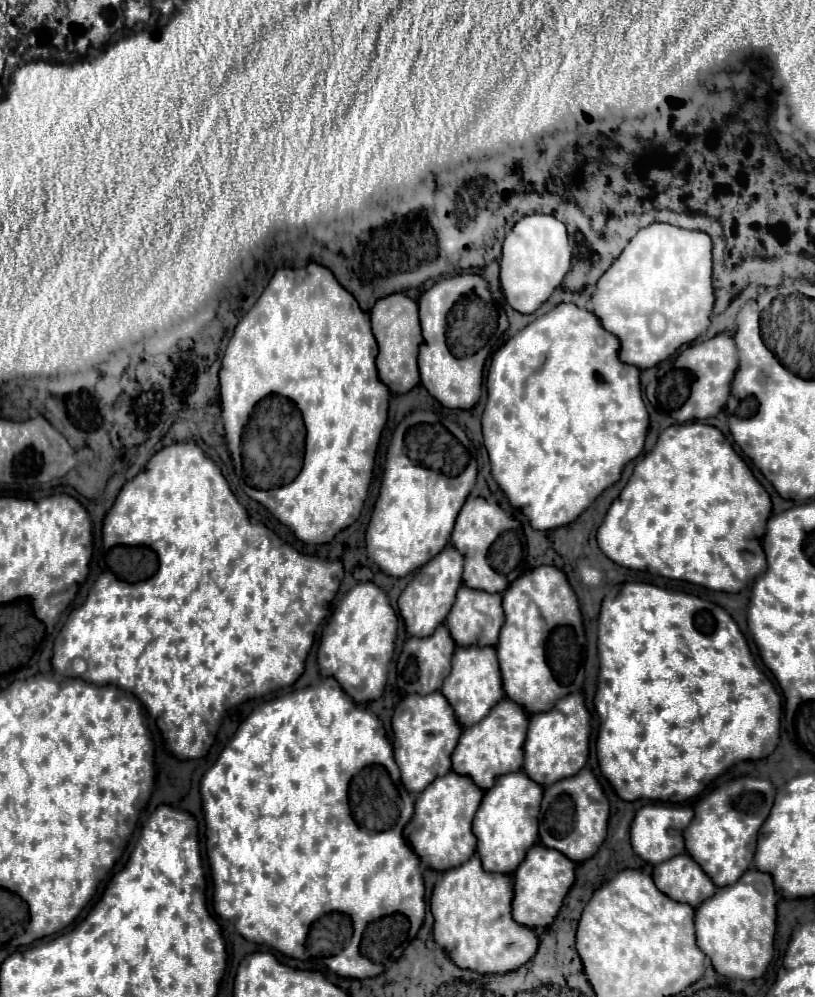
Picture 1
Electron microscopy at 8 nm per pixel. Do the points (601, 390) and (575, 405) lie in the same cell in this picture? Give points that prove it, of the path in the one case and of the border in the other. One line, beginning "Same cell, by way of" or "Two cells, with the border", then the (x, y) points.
Same cell, by way of (595, 398)

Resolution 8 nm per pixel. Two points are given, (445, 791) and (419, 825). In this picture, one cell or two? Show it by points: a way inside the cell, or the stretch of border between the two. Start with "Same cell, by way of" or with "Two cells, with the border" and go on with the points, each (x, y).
Same cell, by way of (426, 799)

